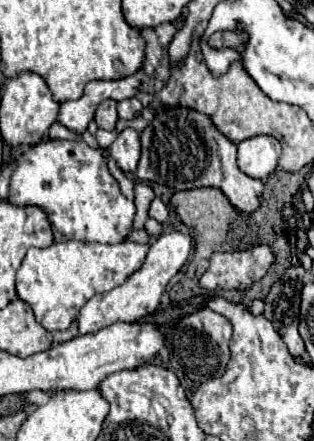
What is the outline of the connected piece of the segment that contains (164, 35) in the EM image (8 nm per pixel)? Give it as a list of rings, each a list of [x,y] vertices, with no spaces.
[[[161,24],[161,26],[157,26],[157,28],[155,28],[155,32],[157,32],[157,36],[159,36],[161,46],[167,46],[167,44],[173,40],[173,36],[175,36],[177,28],[175,28],[173,24]]]

